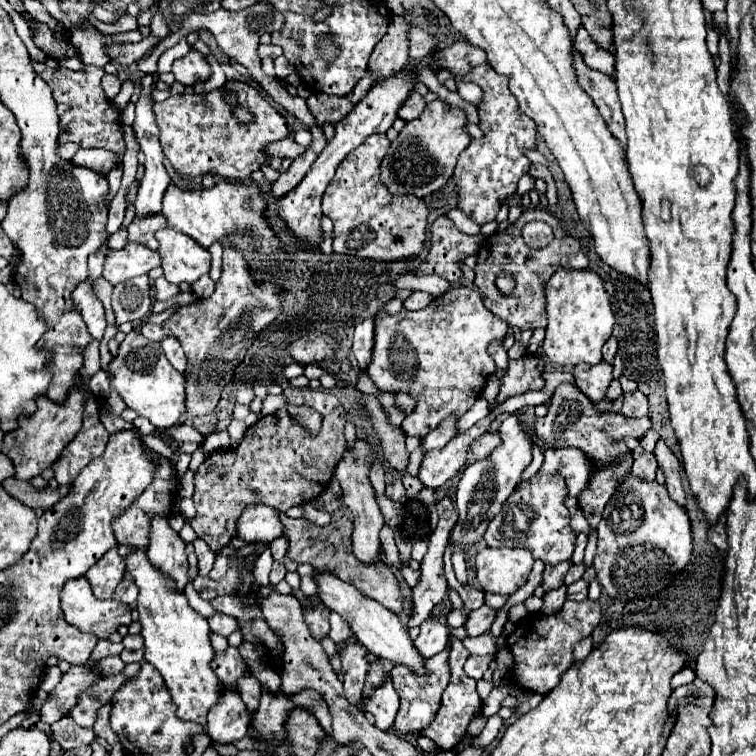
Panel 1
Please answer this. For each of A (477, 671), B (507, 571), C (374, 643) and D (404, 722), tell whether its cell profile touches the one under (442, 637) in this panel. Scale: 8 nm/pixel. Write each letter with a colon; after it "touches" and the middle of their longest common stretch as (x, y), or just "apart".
A: apart
B: apart
C: touches (419, 651)
D: touches (437, 653)

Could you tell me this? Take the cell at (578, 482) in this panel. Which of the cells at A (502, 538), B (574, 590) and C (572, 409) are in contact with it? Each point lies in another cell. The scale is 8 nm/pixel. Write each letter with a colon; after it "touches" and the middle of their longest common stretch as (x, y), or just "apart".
A: touches (559, 476)
B: apart
C: touches (583, 454)

